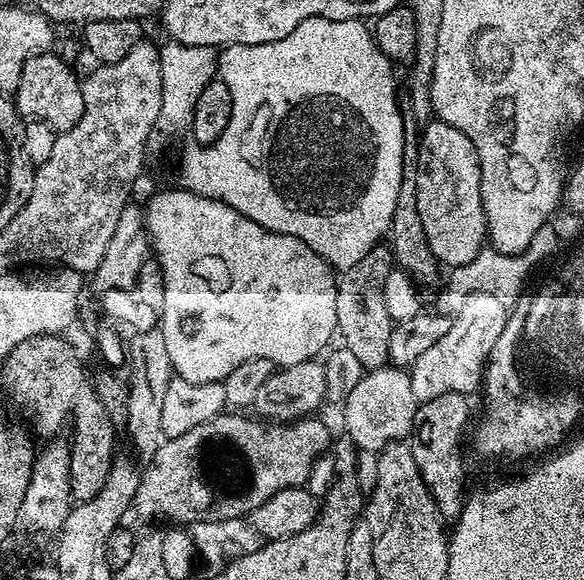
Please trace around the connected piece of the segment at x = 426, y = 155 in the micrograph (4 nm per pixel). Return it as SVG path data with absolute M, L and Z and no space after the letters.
M430 120L422 129L417 142L417 195L426 242L442 266L470 263L487 241L477 152L463 131L445 121Z

